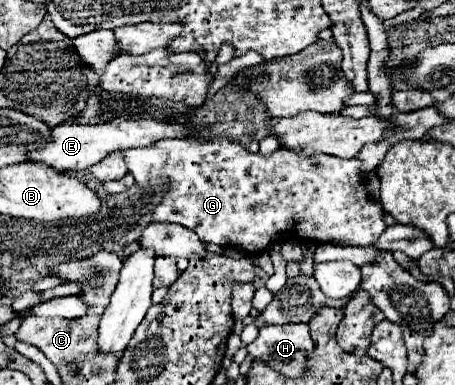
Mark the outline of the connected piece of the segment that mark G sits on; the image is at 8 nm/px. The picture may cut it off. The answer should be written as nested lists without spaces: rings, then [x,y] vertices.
[[[217,138],[217,140],[163,140],[163,142],[155,142],[151,146],[145,146],[145,148],[131,148],[131,150],[125,150],[125,162],[127,162],[127,168],[129,172],[135,176],[135,182],[141,186],[141,188],[153,188],[153,182],[161,182],[161,180],[169,180],[171,182],[171,188],[165,192],[161,204],[153,210],[153,222],[171,222],[171,224],[181,224],[189,230],[193,230],[203,242],[207,244],[217,244],[221,248],[239,248],[243,250],[245,254],[259,254],[263,252],[271,242],[273,242],[273,236],[281,236],[281,234],[291,234],[295,236],[295,240],[299,242],[319,242],[319,244],[325,244],[325,242],[345,242],[349,246],[373,246],[375,240],[379,238],[379,234],[387,228],[385,222],[383,222],[383,208],[379,202],[371,200],[369,198],[369,192],[365,188],[367,180],[371,174],[363,174],[359,170],[359,160],[357,158],[351,158],[351,160],[343,160],[343,158],[335,158],[335,156],[327,156],[327,154],[313,154],[313,156],[305,156],[305,154],[293,154],[289,150],[277,150],[273,152],[269,158],[263,158],[259,152],[257,154],[251,154],[247,148],[243,148],[241,144],[237,142],[231,142],[227,138]]]

